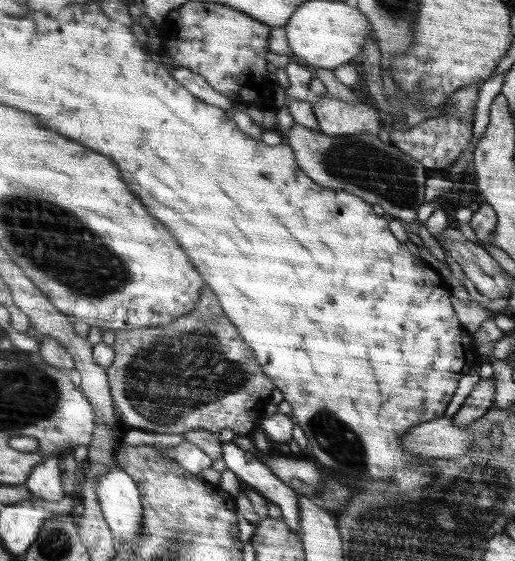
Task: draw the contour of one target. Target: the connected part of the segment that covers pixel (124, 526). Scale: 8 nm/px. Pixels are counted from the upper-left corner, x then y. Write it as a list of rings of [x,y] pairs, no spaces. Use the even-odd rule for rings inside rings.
[[[120,467],[107,470],[95,488],[101,510],[115,540],[128,542],[141,533],[143,506],[140,491],[132,477]]]

